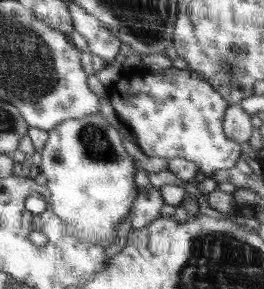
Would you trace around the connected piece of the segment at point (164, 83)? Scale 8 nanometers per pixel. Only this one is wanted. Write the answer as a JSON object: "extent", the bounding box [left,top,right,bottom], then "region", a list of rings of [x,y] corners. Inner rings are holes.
{"extent":[109,66,242,177],"region":[[[172,66],[158,73],[142,71],[130,79],[123,76],[109,89],[109,98],[116,116],[132,129],[136,144],[148,157],[164,158],[167,161],[171,158],[185,158],[193,162],[206,177],[213,177],[218,170],[224,172],[235,167],[242,154],[240,143],[229,140],[223,130],[223,117],[230,105],[228,100],[203,75],[189,68],[176,69]]]}

